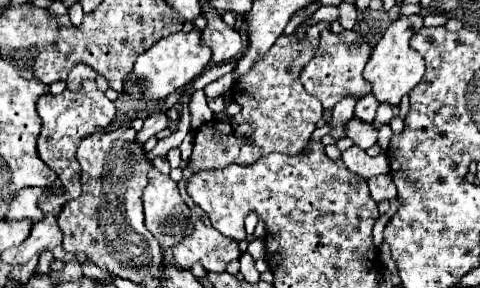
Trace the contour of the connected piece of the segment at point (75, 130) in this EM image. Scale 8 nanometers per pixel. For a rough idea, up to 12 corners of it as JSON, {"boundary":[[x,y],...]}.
{"boundary":[[86,82],[38,100],[40,158],[80,194],[76,148],[114,104]]}

